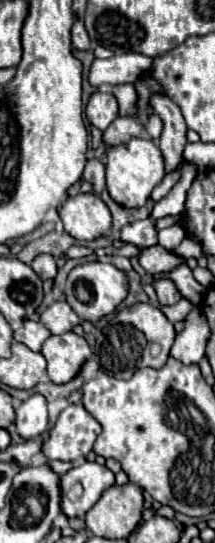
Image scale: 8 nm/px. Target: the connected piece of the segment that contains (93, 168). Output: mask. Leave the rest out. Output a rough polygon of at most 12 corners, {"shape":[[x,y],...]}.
{"shape":[[96,158],[88,160],[82,178],[104,190],[104,164]]}

